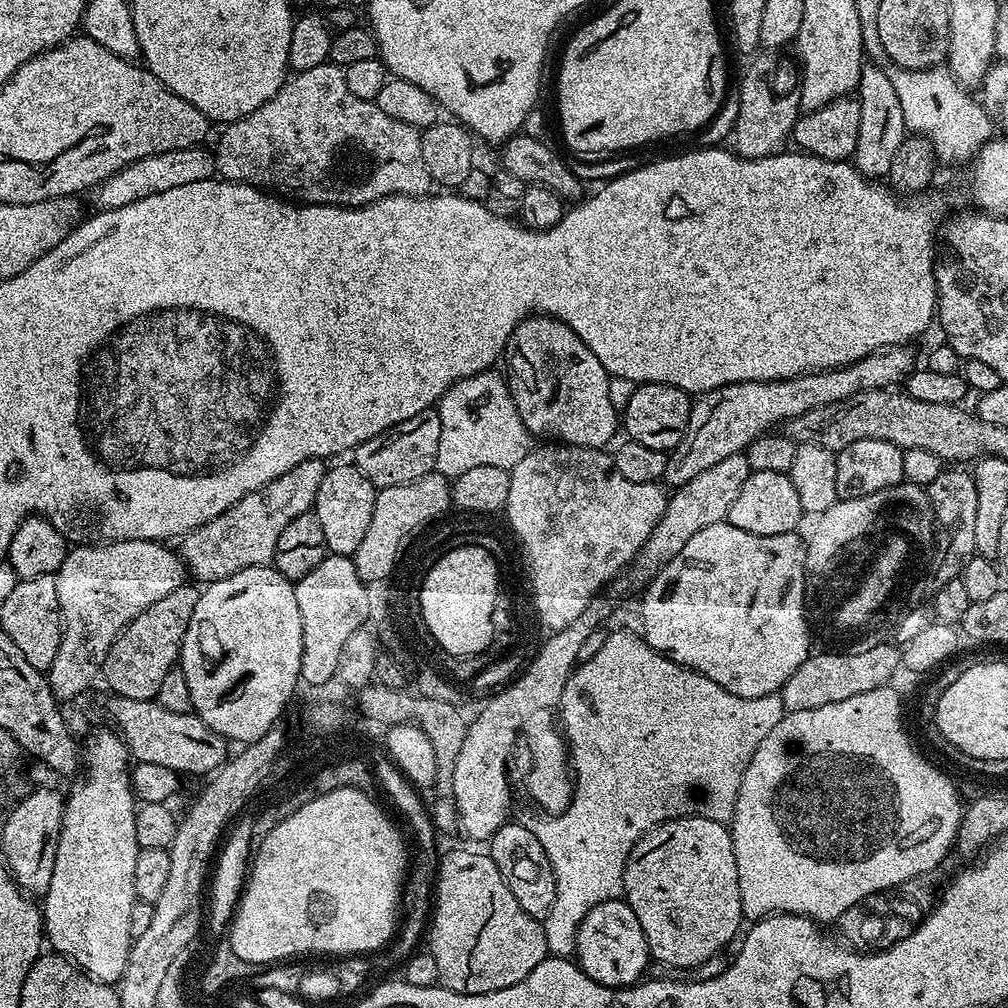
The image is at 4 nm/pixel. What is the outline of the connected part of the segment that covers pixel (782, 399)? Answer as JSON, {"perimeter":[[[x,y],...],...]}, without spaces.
{"perimeter":[[[897,346],[829,372],[810,372],[766,383],[731,383],[730,386],[701,393],[693,403],[690,426],[686,426],[682,442],[668,453],[663,483],[672,490],[680,488],[690,482],[690,478],[698,478],[698,474],[722,462],[722,458],[744,452],[754,438],[773,431],[777,426],[787,425],[789,420],[798,418],[798,414],[806,414],[806,410],[818,410],[830,402],[842,401],[866,389],[892,388],[899,385],[896,384],[898,382],[903,383],[914,368],[908,350],[907,347]]]}

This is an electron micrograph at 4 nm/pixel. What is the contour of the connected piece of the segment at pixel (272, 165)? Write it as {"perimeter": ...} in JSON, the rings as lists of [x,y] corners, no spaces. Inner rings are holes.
{"perimeter":[[[325,62],[295,73],[270,102],[221,132],[214,155],[223,179],[254,184],[304,204],[361,208],[387,196],[421,197],[430,188],[422,162],[421,129],[406,126],[382,114],[373,101],[350,94],[339,64]]]}

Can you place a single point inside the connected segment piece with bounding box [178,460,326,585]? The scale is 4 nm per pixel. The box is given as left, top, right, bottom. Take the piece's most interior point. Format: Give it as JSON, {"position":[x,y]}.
{"position":[246,535]}

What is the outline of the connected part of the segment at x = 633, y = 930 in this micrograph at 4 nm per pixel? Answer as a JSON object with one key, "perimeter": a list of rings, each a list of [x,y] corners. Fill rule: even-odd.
{"perimeter":[[[607,900],[589,910],[578,926],[574,960],[591,980],[607,988],[629,987],[645,975],[650,965],[648,939],[627,900]]]}

